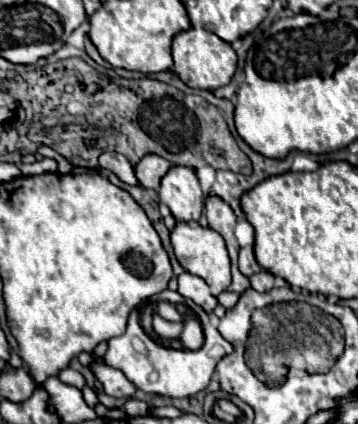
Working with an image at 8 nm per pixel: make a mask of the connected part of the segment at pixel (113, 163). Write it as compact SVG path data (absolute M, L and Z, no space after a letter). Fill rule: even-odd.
M104 152L100 156L100 166L114 172L122 182L130 184L130 186L138 186L138 180L136 180L136 174L134 174L134 168L132 164L128 162L126 156L118 154L118 152Z

